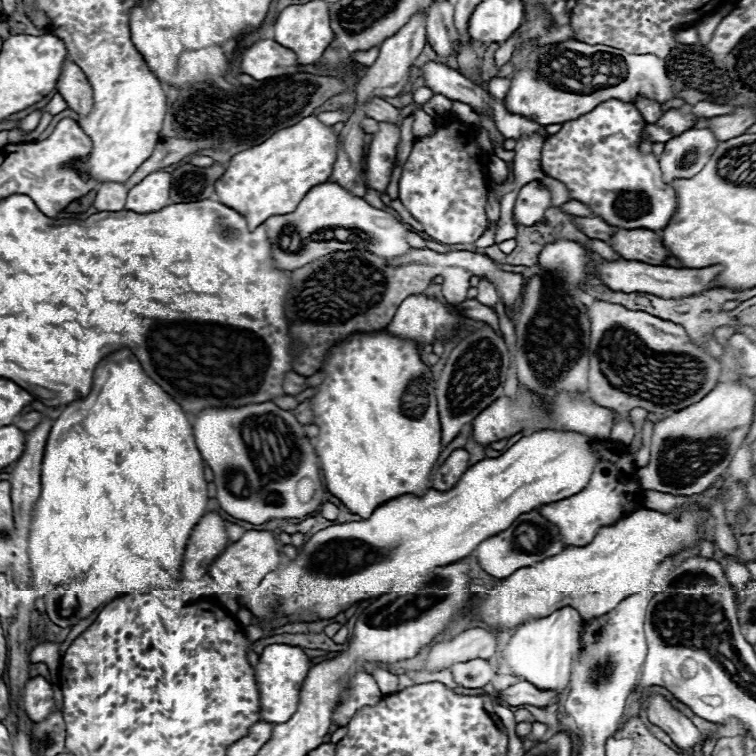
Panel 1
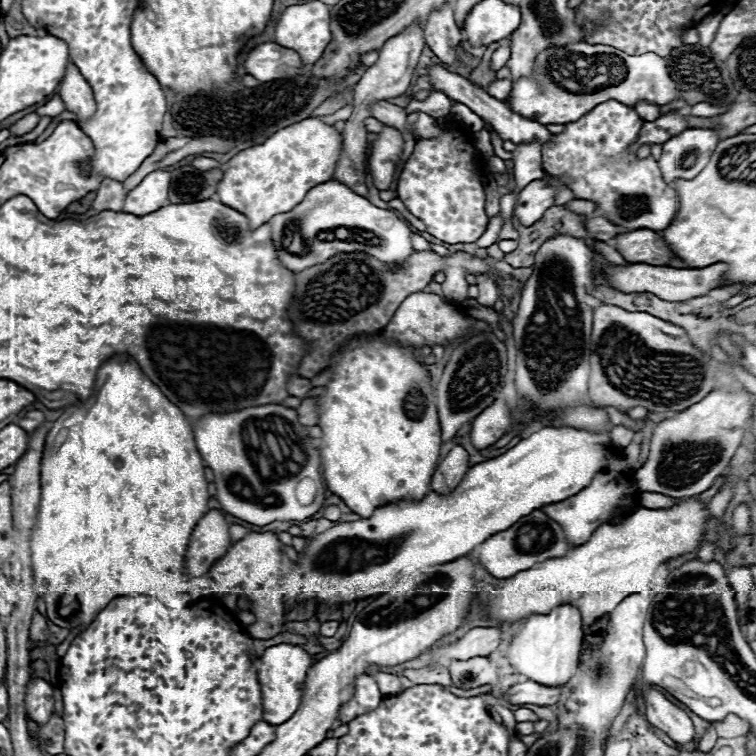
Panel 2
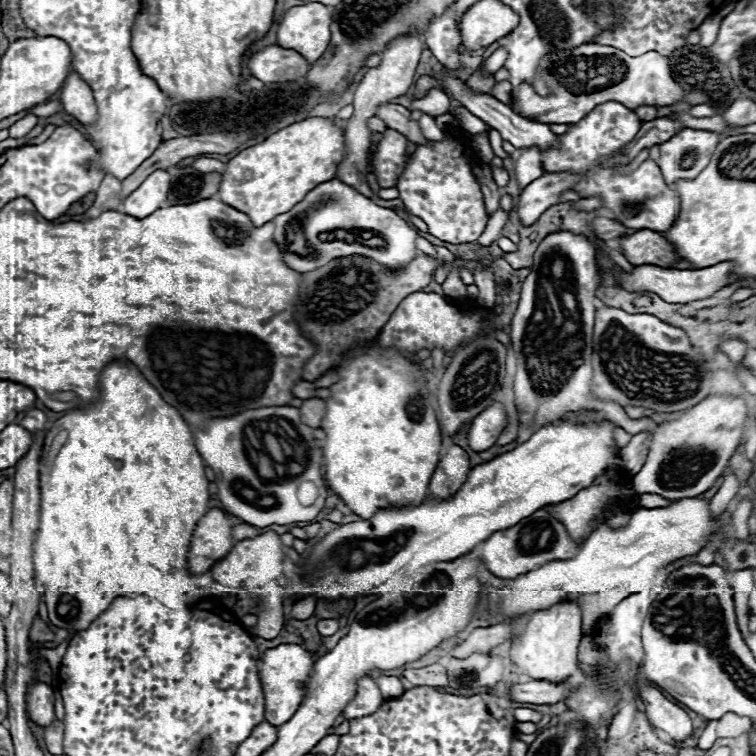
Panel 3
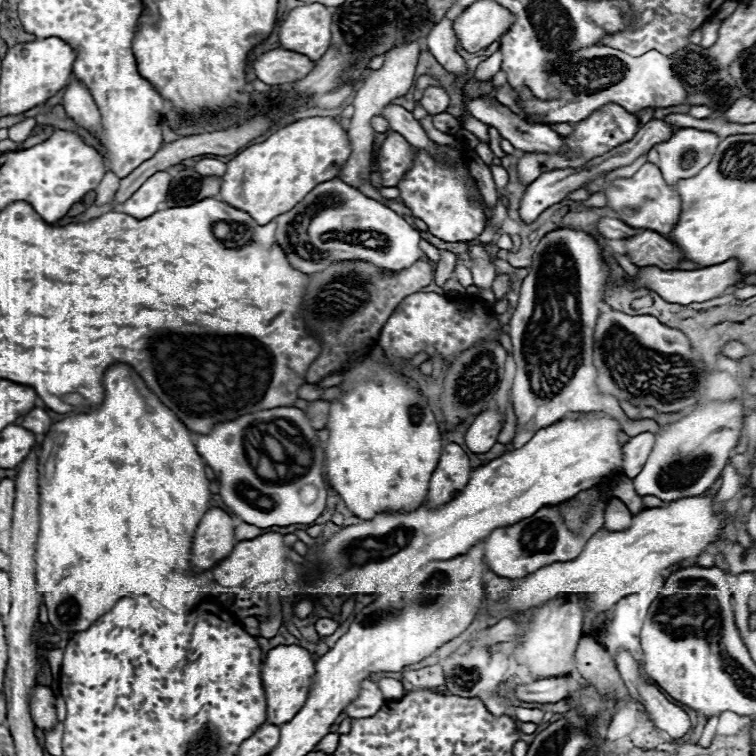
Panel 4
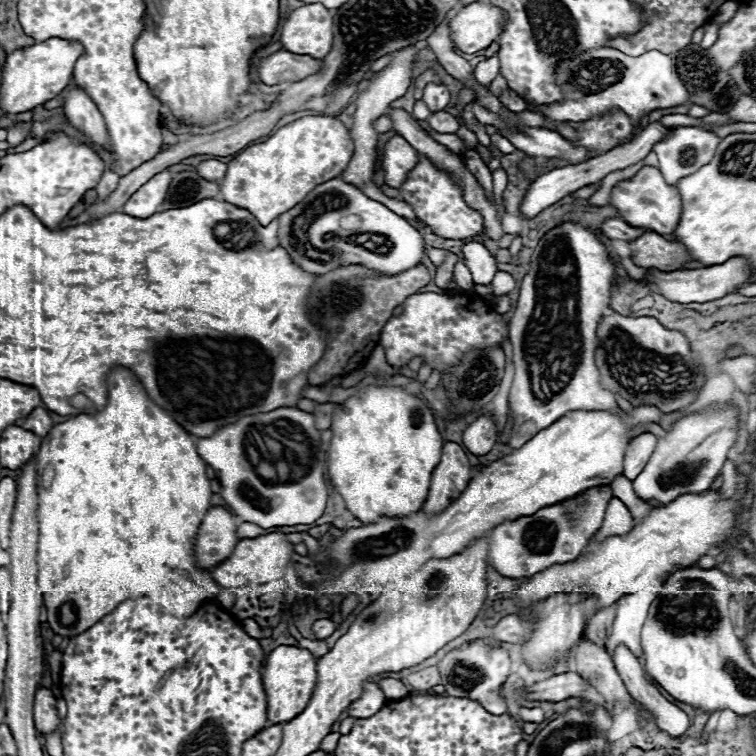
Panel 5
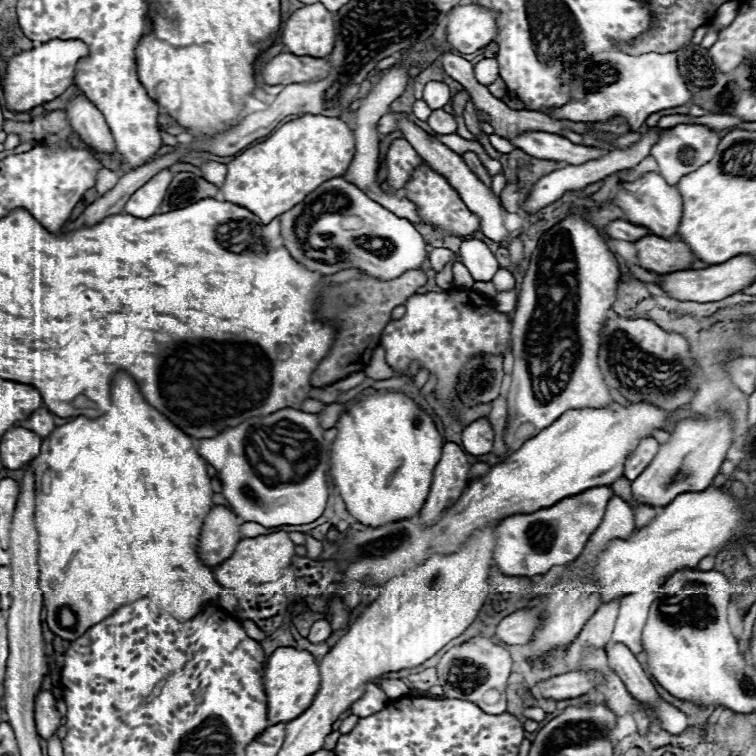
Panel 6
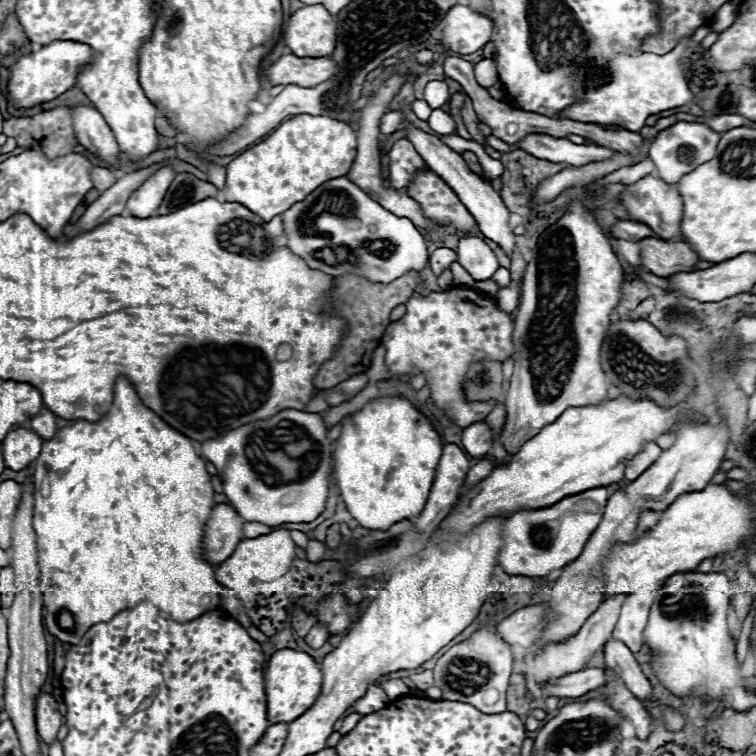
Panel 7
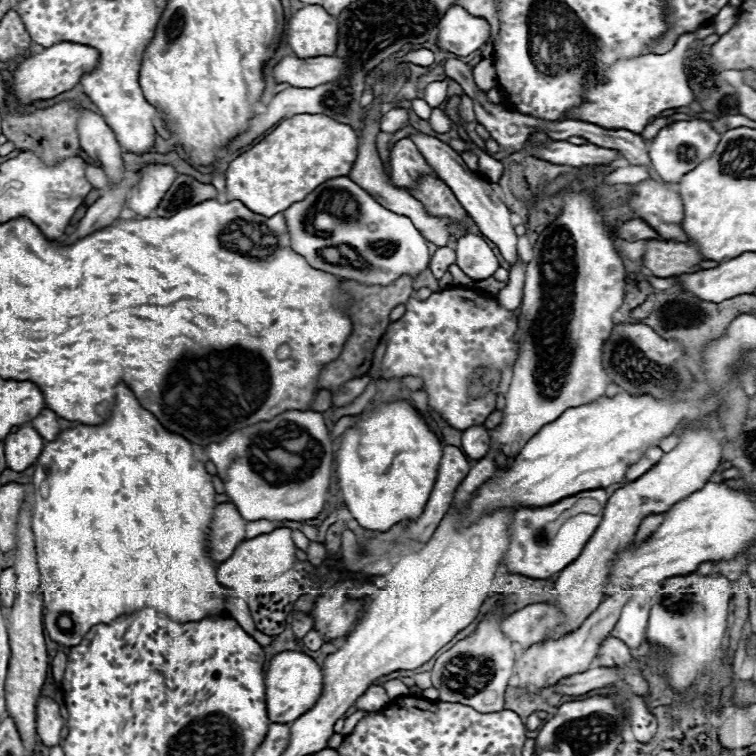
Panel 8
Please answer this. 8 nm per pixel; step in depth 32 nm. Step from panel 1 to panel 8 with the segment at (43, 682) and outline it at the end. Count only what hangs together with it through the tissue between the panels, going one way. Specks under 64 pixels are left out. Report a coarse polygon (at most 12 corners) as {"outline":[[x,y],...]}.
{"outline":[[50,696],[36,706],[38,738],[46,746],[60,742],[64,720]]}

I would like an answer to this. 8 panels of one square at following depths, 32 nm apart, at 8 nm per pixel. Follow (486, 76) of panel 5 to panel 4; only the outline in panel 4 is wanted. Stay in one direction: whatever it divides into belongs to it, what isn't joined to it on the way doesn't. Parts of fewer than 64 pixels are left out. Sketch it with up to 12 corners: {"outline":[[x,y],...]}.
{"outline":[[502,52],[480,62],[476,78],[490,80],[502,66]]}

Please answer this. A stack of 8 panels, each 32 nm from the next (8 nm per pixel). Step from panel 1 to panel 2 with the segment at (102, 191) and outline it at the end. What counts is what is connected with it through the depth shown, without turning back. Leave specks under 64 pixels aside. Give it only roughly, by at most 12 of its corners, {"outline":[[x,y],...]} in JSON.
{"outline":[[102,180],[94,208],[120,212],[126,198],[122,182]]}

